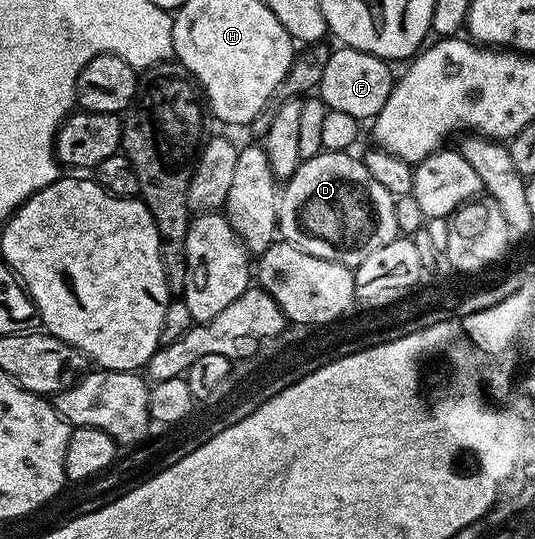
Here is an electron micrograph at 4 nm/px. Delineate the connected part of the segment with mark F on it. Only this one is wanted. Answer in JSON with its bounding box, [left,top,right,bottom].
[319,45,395,121]

